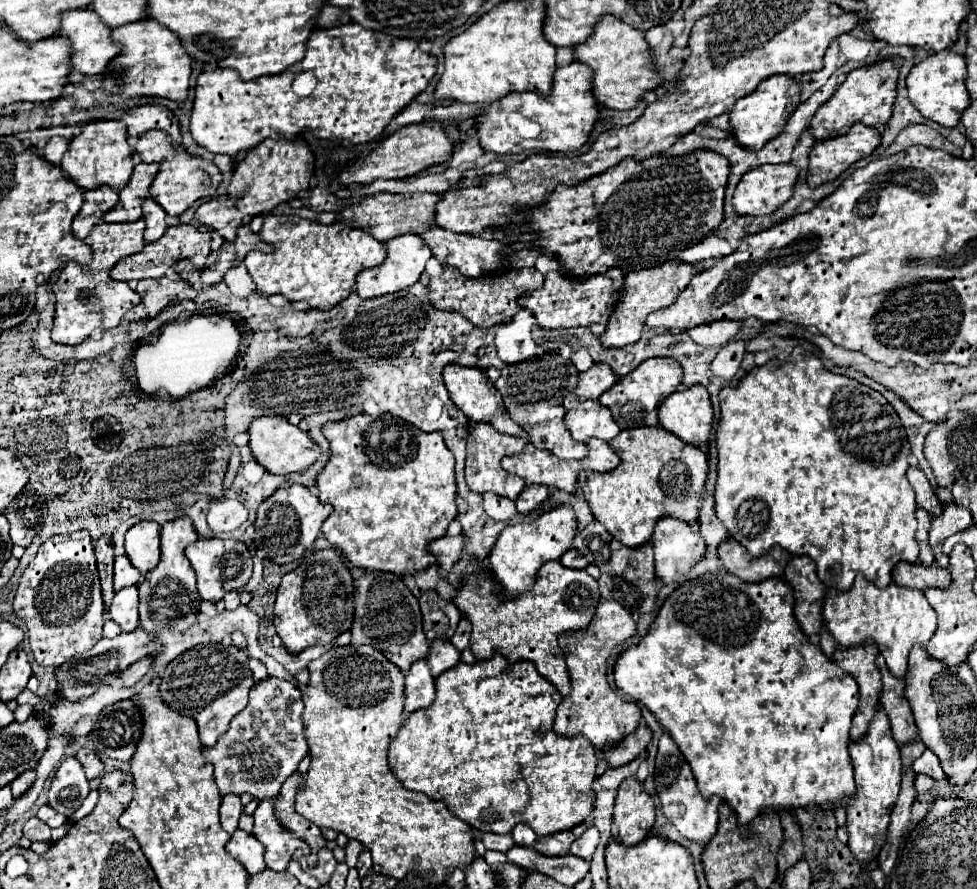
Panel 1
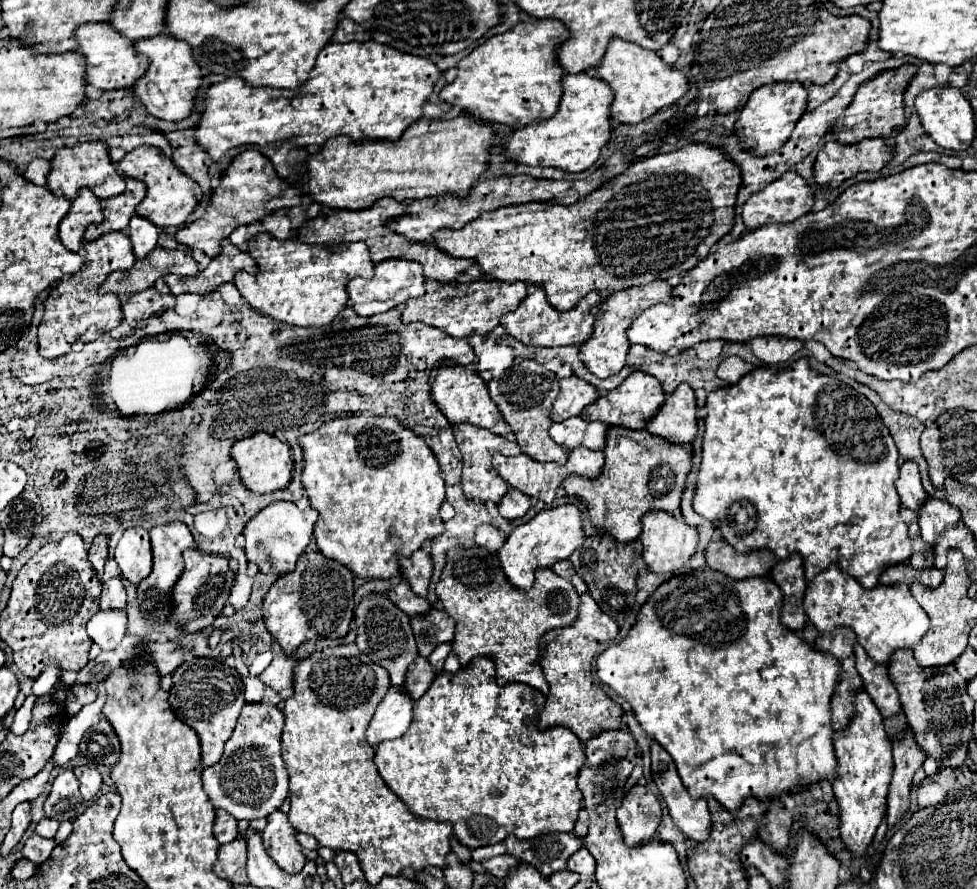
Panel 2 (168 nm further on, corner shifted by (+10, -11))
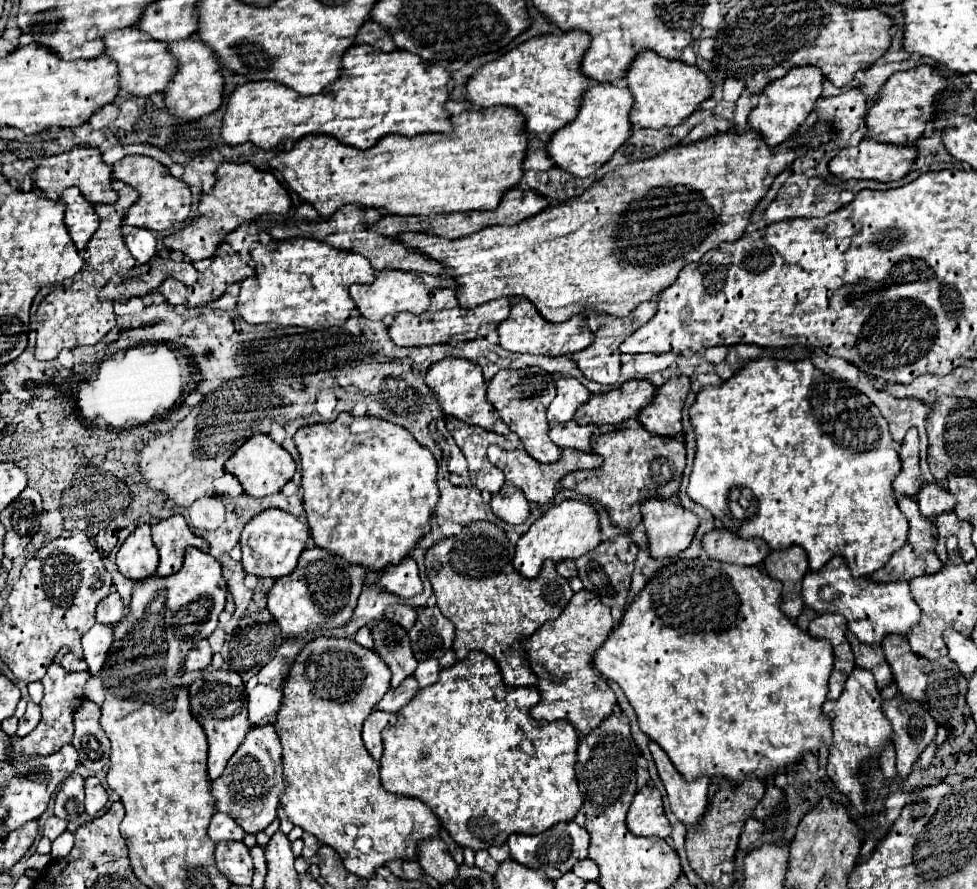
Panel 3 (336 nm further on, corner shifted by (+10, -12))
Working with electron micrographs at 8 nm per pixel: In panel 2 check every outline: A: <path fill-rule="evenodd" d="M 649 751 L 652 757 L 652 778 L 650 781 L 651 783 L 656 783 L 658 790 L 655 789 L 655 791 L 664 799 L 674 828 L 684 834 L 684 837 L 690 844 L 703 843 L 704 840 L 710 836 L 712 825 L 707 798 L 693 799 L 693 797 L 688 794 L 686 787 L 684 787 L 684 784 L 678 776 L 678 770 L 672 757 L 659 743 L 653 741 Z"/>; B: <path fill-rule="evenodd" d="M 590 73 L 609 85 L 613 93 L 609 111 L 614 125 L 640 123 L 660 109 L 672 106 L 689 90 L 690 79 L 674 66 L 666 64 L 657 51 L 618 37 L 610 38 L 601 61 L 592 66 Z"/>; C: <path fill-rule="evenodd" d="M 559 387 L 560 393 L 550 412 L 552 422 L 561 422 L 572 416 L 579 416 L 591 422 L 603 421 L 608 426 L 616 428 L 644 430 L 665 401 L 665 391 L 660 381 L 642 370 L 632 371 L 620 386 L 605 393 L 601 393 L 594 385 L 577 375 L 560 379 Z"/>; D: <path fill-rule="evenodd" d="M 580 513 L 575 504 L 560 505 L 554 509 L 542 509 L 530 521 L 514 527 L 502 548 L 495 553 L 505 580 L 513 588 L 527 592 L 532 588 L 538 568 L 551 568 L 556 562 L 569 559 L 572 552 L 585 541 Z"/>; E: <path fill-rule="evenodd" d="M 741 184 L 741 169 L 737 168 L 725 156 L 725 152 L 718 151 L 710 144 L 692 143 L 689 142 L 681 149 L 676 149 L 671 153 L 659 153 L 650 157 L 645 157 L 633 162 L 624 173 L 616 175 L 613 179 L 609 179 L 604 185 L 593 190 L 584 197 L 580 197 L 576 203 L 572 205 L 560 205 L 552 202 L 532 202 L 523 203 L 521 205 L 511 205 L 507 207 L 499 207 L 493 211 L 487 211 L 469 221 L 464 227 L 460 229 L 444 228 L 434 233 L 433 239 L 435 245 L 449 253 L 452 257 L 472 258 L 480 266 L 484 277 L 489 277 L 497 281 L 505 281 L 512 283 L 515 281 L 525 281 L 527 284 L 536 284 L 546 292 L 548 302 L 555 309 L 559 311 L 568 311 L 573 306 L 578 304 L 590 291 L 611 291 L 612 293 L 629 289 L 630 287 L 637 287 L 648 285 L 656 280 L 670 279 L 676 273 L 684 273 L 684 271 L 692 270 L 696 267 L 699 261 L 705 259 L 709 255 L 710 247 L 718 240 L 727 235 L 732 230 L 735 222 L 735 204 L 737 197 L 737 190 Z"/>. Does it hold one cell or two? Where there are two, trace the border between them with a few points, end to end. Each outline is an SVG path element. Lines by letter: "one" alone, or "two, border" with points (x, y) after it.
A: one
B: one
C: two, border (601, 393), (589, 403), (579, 415)
D: one
E: one

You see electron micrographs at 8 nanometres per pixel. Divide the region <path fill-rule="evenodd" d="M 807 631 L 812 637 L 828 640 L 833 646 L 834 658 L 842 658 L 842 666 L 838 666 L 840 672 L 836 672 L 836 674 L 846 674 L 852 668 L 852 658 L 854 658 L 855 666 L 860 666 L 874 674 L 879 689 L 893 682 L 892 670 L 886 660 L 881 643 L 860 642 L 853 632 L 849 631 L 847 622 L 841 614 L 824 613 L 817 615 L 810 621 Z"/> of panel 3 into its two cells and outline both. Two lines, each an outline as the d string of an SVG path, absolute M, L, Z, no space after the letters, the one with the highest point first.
M824 613L817 615L810 621L807 631L812 637L828 640L833 646L834 658L842 658L842 666L838 666L840 672L836 672L836 674L846 674L852 668L854 656L845 635L849 628L841 614Z
M846 631L845 635L853 652L855 666L872 672L879 689L893 682L892 670L881 643L862 643L851 631Z

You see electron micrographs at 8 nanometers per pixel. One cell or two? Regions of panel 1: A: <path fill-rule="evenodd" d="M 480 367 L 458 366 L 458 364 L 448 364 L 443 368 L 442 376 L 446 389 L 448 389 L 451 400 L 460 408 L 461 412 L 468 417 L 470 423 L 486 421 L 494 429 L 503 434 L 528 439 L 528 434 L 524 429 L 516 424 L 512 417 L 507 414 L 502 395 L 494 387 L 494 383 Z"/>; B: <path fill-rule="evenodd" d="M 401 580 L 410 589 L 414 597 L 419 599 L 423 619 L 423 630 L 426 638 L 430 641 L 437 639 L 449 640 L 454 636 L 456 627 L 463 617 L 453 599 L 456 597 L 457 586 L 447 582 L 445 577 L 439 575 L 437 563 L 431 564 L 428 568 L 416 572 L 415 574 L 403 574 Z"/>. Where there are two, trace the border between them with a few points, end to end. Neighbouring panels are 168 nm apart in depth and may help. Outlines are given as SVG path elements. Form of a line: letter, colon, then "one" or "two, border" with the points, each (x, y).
A: one
B: two, border (418, 597), (423, 590), (433, 589), (442, 597), (452, 601)

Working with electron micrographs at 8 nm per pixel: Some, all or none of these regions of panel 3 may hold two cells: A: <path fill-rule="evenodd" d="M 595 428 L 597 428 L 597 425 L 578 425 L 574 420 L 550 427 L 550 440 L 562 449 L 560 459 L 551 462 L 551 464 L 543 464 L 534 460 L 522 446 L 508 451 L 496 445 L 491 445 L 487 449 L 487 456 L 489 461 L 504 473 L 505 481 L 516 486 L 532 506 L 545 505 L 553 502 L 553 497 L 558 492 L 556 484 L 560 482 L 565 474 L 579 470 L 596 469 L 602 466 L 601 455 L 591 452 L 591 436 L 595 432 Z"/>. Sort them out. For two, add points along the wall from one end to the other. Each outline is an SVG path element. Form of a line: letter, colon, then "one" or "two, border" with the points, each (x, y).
A: two, border (562, 449), (575, 448), (581, 451), (590, 451)

